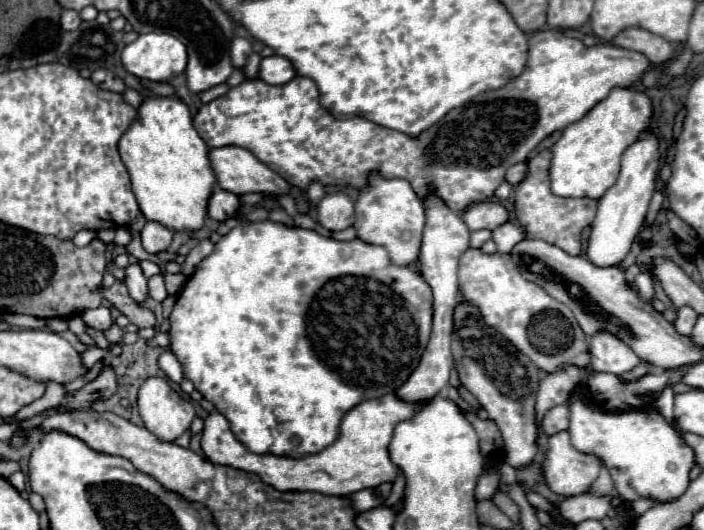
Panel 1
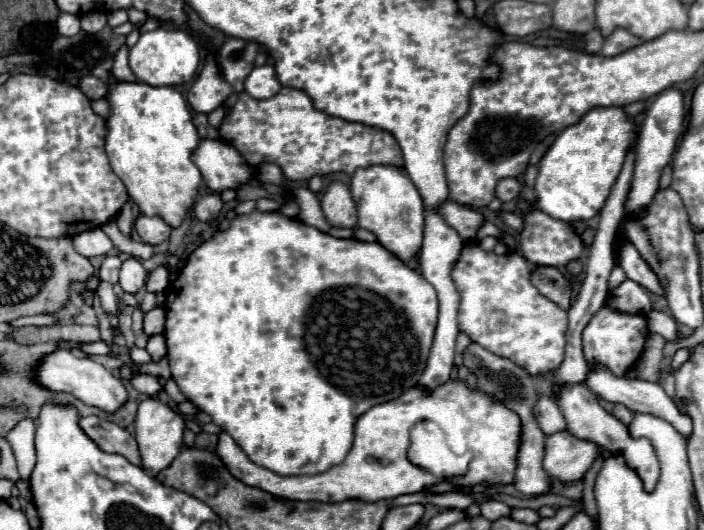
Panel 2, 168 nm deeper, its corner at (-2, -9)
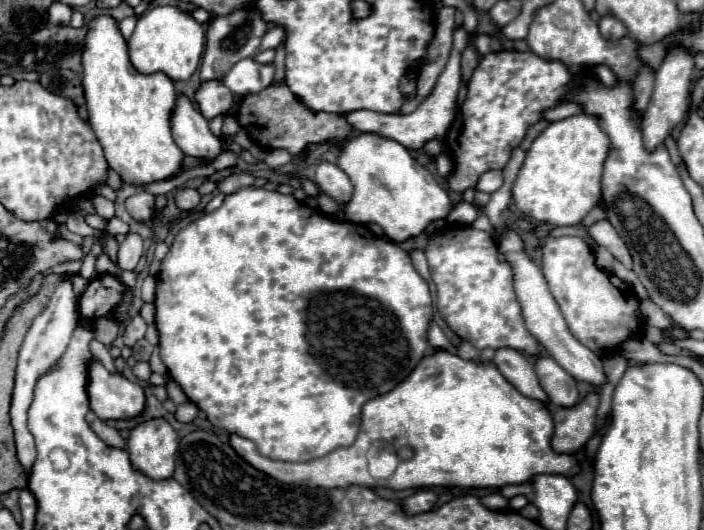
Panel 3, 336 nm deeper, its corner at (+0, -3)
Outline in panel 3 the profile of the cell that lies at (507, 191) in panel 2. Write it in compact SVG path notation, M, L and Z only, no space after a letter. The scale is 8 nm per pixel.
M486 170L478 182L476 182L476 190L480 192L496 192L502 186L502 172L500 170Z

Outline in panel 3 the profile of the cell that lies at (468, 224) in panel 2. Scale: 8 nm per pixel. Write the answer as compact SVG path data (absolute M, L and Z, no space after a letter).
M372 132L346 138L338 150L338 166L354 184L354 194L344 206L346 218L356 224L374 222L382 226L384 234L394 242L422 234L430 222L446 218L452 210L448 192L402 144L392 138Z

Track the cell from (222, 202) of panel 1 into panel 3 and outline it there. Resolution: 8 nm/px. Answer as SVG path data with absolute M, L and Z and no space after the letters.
M180 188L174 194L174 200L176 200L176 206L180 210L192 210L200 204L200 194L194 188Z

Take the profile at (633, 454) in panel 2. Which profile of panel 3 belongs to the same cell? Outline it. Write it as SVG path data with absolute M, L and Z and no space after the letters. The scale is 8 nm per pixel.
M538 356L534 362L540 386L548 394L548 400L558 406L570 406L580 400L576 380L550 356Z

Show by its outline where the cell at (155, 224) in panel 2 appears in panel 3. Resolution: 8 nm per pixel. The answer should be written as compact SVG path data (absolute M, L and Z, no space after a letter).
M138 192L126 200L126 210L138 222L148 222L154 216L154 196L148 192Z

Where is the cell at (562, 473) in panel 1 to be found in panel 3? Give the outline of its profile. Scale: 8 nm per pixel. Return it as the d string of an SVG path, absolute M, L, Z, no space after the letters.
M596 392L586 394L578 404L570 408L552 408L554 436L552 448L556 452L578 452L594 434L594 420L600 396Z

